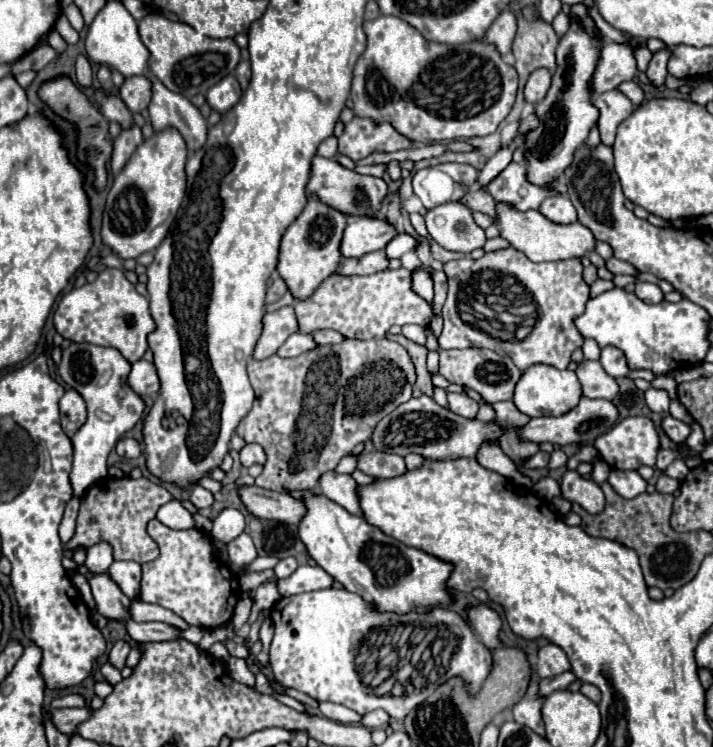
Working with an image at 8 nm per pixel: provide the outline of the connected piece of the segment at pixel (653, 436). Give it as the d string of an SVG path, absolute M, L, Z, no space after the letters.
M628 416L620 420L610 432L598 436L594 440L594 448L598 450L600 458L610 466L610 468L620 468L620 470L638 470L642 464L654 466L656 464L656 454L660 448L660 438L654 422L644 416Z

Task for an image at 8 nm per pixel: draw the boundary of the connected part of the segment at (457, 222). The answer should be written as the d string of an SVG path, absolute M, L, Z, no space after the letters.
M460 202L442 204L426 214L430 236L446 250L470 254L486 242L484 230L472 222L472 212Z

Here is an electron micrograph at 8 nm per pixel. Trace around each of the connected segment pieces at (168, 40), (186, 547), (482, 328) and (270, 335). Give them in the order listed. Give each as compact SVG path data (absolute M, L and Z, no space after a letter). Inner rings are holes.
M148 14L138 22L140 38L150 50L150 72L172 92L178 92L186 98L194 94L206 94L212 84L220 82L224 76L232 74L240 62L240 48L232 38L214 40L202 36L192 26L184 22L172 22L158 14Z
M158 520L148 524L148 534L158 544L160 556L142 566L142 586L138 598L142 602L160 604L202 630L226 626L232 620L240 598L240 582L238 576L214 556L210 534L196 528L172 530Z
M514 248L486 252L478 260L460 258L446 262L448 298L442 308L444 326L438 346L442 350L488 348L512 358L522 372L534 364L566 368L570 354L584 342L572 324L590 298L590 288L582 280L582 268L580 258L532 262ZM518 332L526 332L526 336L518 336Z
M284 306L276 312L264 314L264 332L256 344L254 358L264 360L276 354L276 350L286 342L286 338L296 330L298 330L298 322L296 322L296 314L292 312L292 306Z

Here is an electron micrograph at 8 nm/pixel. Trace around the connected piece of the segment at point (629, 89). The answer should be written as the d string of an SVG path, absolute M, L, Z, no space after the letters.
M630 80L630 82L622 82L622 84L618 86L618 90L620 90L624 96L628 96L628 98L632 100L634 106L638 106L638 104L644 100L644 92L642 92L642 88L640 88L634 80Z

